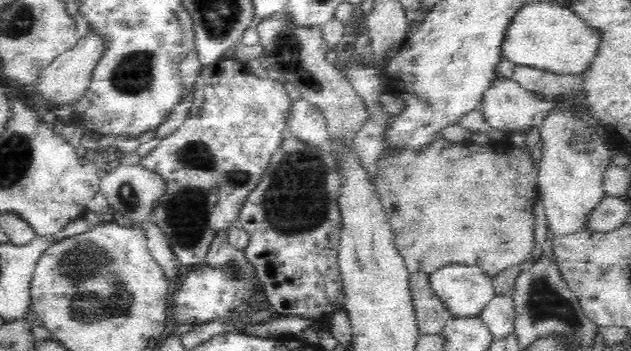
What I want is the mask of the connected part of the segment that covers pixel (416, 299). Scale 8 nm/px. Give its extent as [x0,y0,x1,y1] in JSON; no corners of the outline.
[409,271,451,335]

